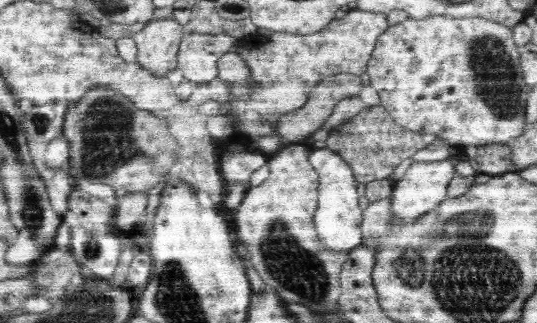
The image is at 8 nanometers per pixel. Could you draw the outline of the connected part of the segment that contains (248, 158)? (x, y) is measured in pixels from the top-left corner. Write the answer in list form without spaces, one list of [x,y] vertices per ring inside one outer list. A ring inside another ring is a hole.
[[[235,140],[231,144],[233,149],[227,149],[221,155],[219,161],[219,169],[223,173],[223,177],[227,179],[227,183],[241,183],[249,187],[249,179],[251,175],[268,163],[269,157],[261,152],[253,152],[247,150],[243,144],[237,143]]]

